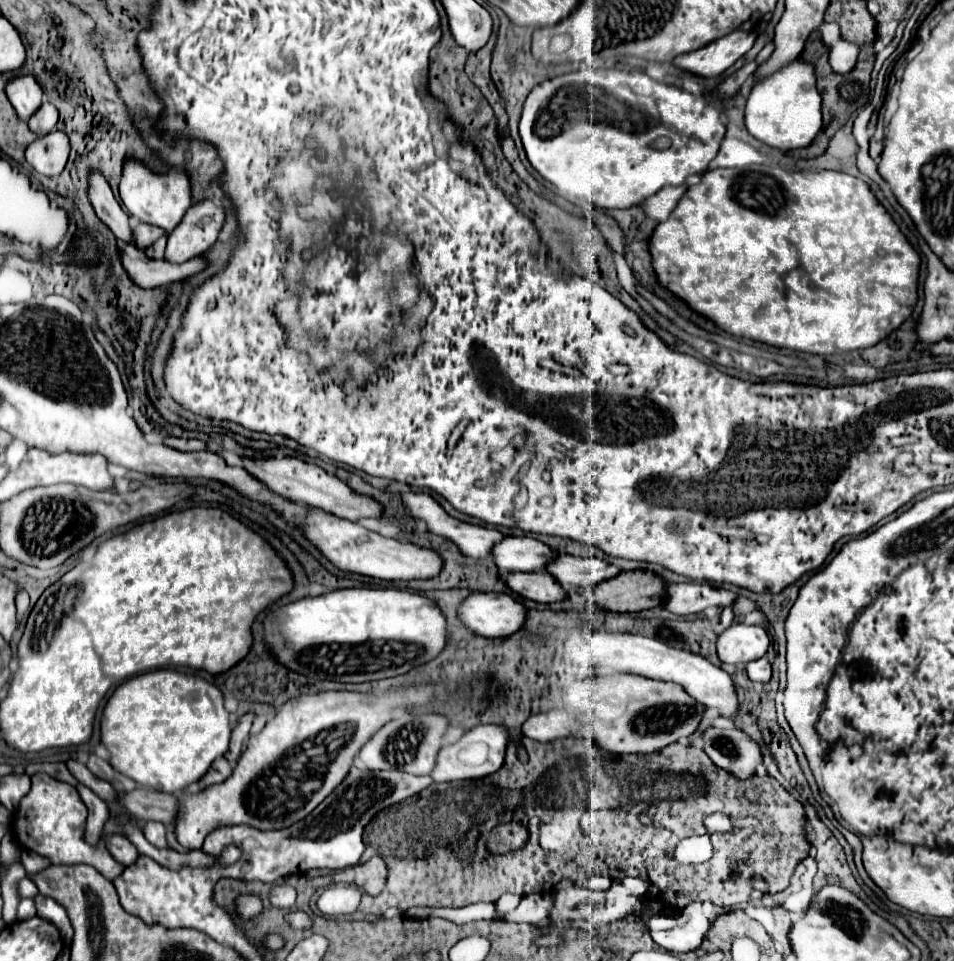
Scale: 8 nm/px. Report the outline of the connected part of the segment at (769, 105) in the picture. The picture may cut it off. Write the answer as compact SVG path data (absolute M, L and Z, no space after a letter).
M797 59L797 63L787 65L775 75L767 77L763 83L757 83L747 99L745 127L757 141L781 151L811 145L823 127L821 95L815 87L815 73L811 67Z

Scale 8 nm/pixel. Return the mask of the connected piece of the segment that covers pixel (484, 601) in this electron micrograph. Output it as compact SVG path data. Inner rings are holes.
M471 593L459 603L457 619L479 637L507 637L525 619L525 607L505 593Z

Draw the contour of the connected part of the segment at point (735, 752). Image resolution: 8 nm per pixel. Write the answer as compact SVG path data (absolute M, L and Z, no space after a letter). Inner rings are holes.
M709 727L703 735L703 751L709 759L739 779L749 779L761 765L759 745L739 729Z

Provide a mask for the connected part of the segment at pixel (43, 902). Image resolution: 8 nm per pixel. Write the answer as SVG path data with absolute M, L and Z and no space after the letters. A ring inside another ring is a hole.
M41 893L35 895L35 903L37 903L37 915L39 915L41 919L45 919L45 921L51 921L51 923L61 931L61 937L63 937L65 941L71 941L71 937L73 937L73 927L71 927L71 923L69 923L67 911L65 911L59 903L55 903L53 899L49 899L49 897L41 895Z

